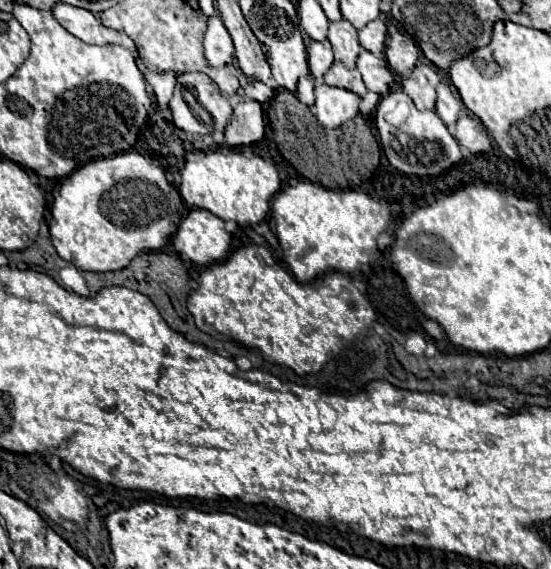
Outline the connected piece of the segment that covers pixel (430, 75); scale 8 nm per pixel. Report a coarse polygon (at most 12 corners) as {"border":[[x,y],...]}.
{"border":[[419,61],[403,81],[417,109],[435,109],[437,67]]}

